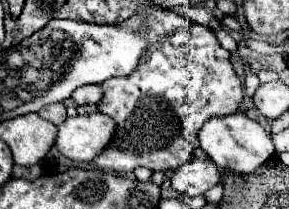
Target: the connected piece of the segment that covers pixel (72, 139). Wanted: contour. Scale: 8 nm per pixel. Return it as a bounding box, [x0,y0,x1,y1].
[55,111,113,163]

